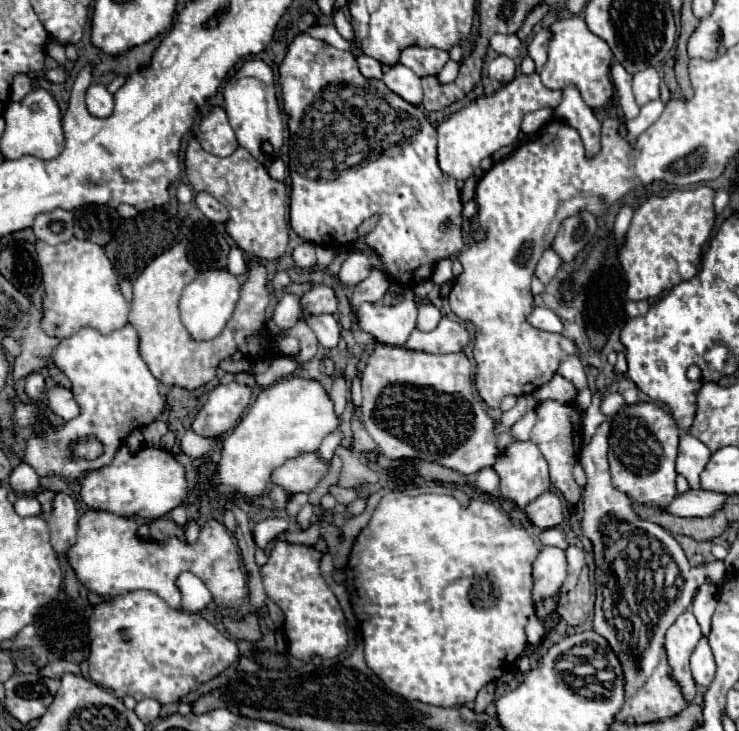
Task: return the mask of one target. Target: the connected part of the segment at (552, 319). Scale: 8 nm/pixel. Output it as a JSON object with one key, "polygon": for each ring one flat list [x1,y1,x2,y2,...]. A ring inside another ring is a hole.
{"polygon":[[536,307,536,309,532,311,532,315,528,317,528,321,530,321,536,329,550,331,550,333,562,333,562,329,564,329,560,317,558,317,554,311,546,309,546,307]]}

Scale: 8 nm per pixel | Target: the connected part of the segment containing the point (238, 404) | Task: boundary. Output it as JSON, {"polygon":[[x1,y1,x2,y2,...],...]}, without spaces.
{"polygon":[[236,381,228,385,218,385,208,393,206,403,192,421,192,431,202,437,218,439,226,431,234,429,240,421,244,409,248,407,252,389,238,385]]}

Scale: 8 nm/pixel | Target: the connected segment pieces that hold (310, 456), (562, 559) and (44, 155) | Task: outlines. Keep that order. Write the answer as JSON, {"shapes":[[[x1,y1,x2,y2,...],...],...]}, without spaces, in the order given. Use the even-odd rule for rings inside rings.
{"shapes":[[[304,453,286,461,272,473,272,483,294,493,310,493,318,481,328,473,328,465,320,461,318,453]],[[544,547,534,561,534,589,532,599,544,599,554,595,566,579,566,553,558,547]],[[46,89,30,91,22,101,10,103,4,111,6,131,2,135,2,155,6,159,20,159,22,155,34,155,38,159,54,159,64,149,62,113,56,99]]]}

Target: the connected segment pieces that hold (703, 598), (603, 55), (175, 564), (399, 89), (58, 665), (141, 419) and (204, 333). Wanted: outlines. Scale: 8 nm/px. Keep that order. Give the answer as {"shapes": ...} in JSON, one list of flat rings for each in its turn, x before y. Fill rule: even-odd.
{"shapes":[[[704,583,694,599,692,613,696,615,696,621,698,621,704,637,708,637,708,633,710,633,710,621,712,621,712,613,716,607,716,595,718,595,718,589,712,583]],[[562,17,548,25,550,41,548,41,548,63,544,65,540,77,548,89,564,89,574,85,584,103,588,107,602,107,614,95,614,85,610,79,610,65,612,65,612,51,608,43,596,37,584,23,582,17]],[[88,511,80,517,78,541,68,551,68,559,86,589,102,597,148,589,158,593,170,607,180,609,180,589,176,579,184,571,192,571,200,577,210,589,214,603,220,607,240,609,246,597,246,573,242,573,238,543,234,535,216,519,208,519,200,527,196,543,184,543,178,537,168,537,160,543,142,539,138,535,136,519,124,519,108,511]],[[398,63,398,65,390,67,384,73,382,81,386,83,386,87,390,91,400,95,404,101,408,101,412,105,422,103,422,81,420,81,420,77,412,69,408,69,408,67]],[[58,659,58,661,52,661,52,663,48,663,46,667,42,667,40,673,42,673,44,677,50,677,50,679,60,679,64,673,74,673,74,675,78,675,78,673,80,673,80,667,78,667,76,663]],[[132,325,110,335,92,327,82,327,54,347,52,359,72,383,72,395,80,407,80,415,64,425,40,425,36,435,26,441,24,461,40,477,56,475,66,481,80,481,88,471,108,467,134,429,146,427,158,419,166,409,166,399,160,395,160,381,150,373,138,353,138,335],[86,435,94,435,102,441,104,455,94,461,70,459,70,447]],[[218,269,200,273,184,289,182,299,180,299,180,319,186,327,186,331,192,335,192,339,208,341,208,339,214,339,216,335,220,335,224,325,232,317,232,311,238,301,238,293,240,293,240,281,232,273,218,271]]]}

